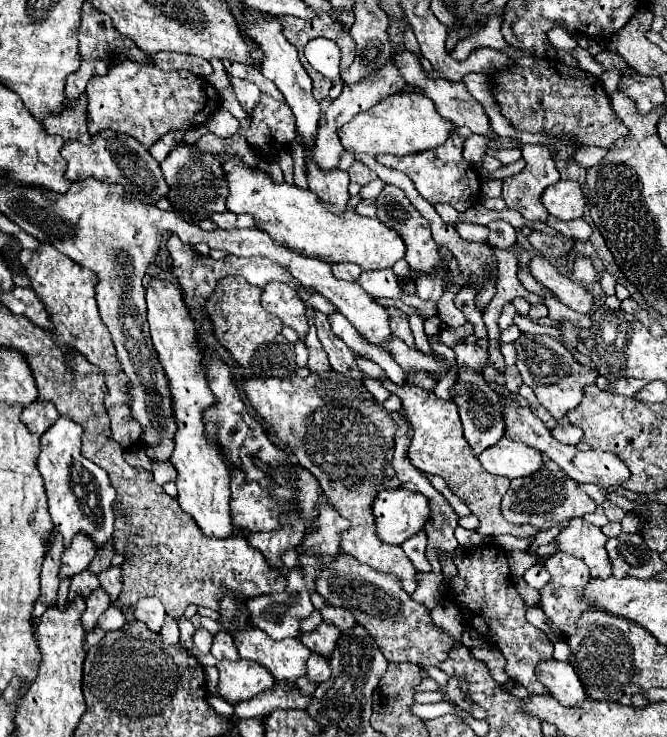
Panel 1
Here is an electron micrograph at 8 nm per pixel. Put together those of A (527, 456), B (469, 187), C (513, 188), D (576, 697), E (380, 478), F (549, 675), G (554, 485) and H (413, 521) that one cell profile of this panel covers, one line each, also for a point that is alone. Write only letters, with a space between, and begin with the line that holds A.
A
B
C
D F
E
G
H

